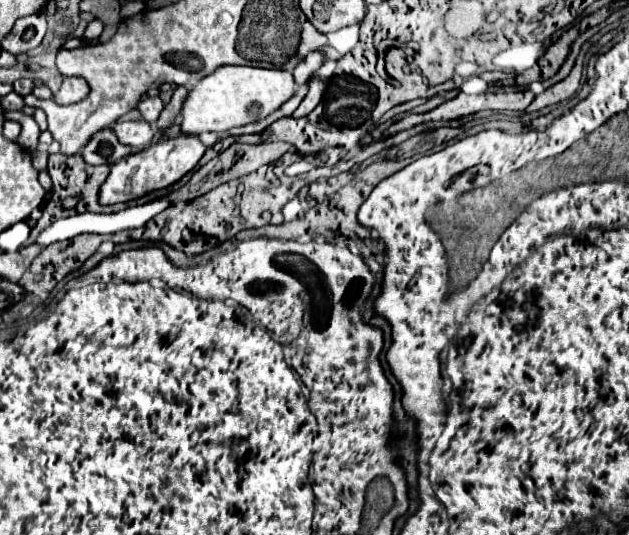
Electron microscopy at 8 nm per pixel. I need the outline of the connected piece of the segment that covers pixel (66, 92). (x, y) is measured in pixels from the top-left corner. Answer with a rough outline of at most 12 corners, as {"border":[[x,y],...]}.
{"border":[[65,78],[53,102],[75,104],[89,92],[83,78]]}

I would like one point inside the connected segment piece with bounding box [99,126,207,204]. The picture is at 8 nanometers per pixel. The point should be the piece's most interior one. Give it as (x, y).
(165, 162)

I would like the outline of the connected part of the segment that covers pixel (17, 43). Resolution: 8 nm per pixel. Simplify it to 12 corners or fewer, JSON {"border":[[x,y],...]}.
{"border":[[43,12],[19,18],[1,40],[11,54],[41,44],[47,22]]}

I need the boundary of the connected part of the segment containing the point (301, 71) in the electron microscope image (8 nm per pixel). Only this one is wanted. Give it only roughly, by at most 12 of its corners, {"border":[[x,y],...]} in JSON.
{"border":[[321,52],[309,54],[295,70],[295,82],[305,84],[323,64]]}

